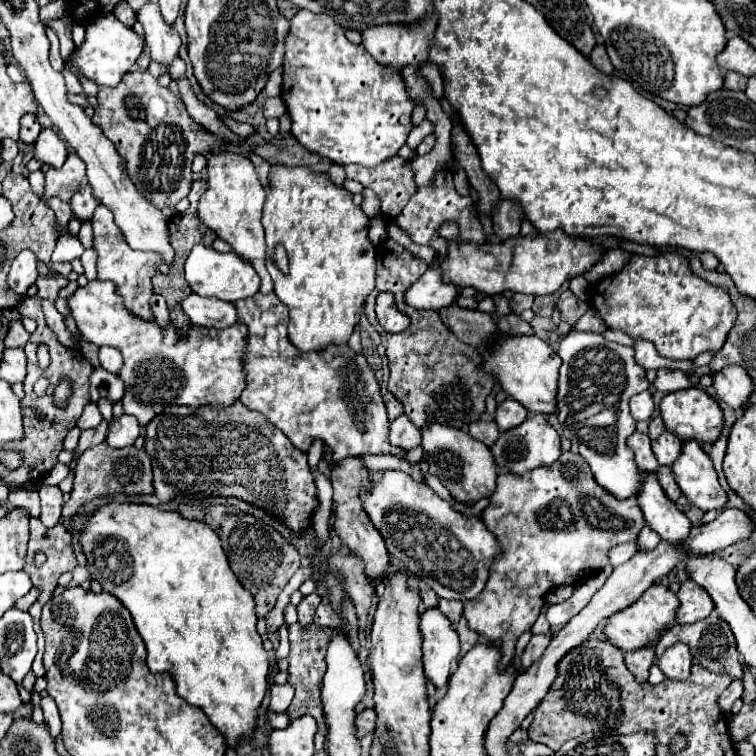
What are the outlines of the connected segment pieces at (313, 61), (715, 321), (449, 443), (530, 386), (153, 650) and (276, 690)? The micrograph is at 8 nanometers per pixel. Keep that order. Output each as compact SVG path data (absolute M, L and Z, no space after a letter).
M299 10L291 20L287 34L285 62L283 62L283 90L281 96L287 104L293 120L291 134L311 152L329 158L335 164L359 164L373 168L393 158L399 148L407 142L413 130L411 112L415 108L401 72L379 64L361 44L351 44L345 38L345 30L335 22L333 16Z
M663 252L655 258L633 254L629 264L619 274L609 276L609 288L605 292L593 286L591 294L595 298L593 308L609 328L623 330L631 338L653 342L657 352L671 360L693 360L703 352L717 352L725 344L727 334L737 318L737 308L731 304L729 294L721 286L693 274L689 260L677 252Z
M429 416L427 426L421 430L421 434L423 434L421 446L423 446L423 452L427 454L425 462L429 464L429 474L437 476L439 482L449 490L453 498L461 502L467 502L467 500L477 502L493 494L493 486L497 480L497 466L491 450L483 442L477 442L461 428L435 422L433 416Z
M501 336L487 350L487 370L493 370L501 388L513 400L521 402L531 414L553 414L557 410L557 378L561 358L553 348L537 336Z
M109 504L99 508L81 532L91 578L115 594L133 614L135 626L147 646L151 672L169 672L177 694L191 706L201 706L229 748L249 742L257 728L257 712L267 692L269 656L255 630L255 600L229 568L221 540L203 522L181 518L145 504Z
M273 684L271 686L271 712L285 712L293 700L293 686L291 684Z

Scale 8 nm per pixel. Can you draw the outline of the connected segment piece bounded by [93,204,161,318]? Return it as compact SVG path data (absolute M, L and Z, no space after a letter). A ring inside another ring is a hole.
M99 204L95 214L93 214L93 250L97 252L97 274L99 280L111 280L117 286L117 292L123 296L125 306L133 310L141 318L153 318L153 312L149 308L149 298L153 294L151 290L151 278L157 274L155 266L161 264L161 258L157 254L149 252L137 252L131 250L129 244L125 242L121 230L117 230L117 224L113 222L113 212Z

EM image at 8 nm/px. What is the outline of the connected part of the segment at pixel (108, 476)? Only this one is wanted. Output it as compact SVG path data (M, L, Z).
M107 442L97 444L83 452L77 460L75 466L75 480L73 480L73 490L71 490L71 500L63 506L63 514L59 518L59 524L65 526L69 532L73 530L71 518L77 514L79 506L103 498L103 496L139 496L139 494L153 494L153 470L151 470L151 458L147 456L145 450L137 450L135 446L127 448L111 448Z

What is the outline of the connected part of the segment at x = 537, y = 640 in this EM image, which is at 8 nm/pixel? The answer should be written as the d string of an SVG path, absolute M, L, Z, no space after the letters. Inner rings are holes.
M537 634L537 636L533 636L531 642L527 644L523 656L521 656L523 668L529 668L545 652L545 648L549 646L549 642L551 642L551 636L549 634Z

